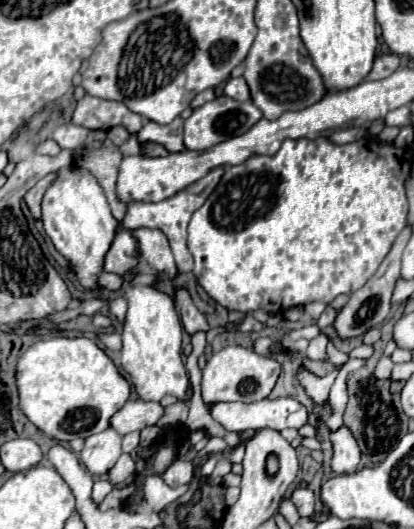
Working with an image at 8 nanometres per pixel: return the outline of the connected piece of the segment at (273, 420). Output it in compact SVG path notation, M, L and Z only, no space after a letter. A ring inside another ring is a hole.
M276 398L276 400L260 400L260 402L220 402L208 406L212 418L220 422L230 432L240 430L284 430L284 428L300 428L308 412L294 398Z

